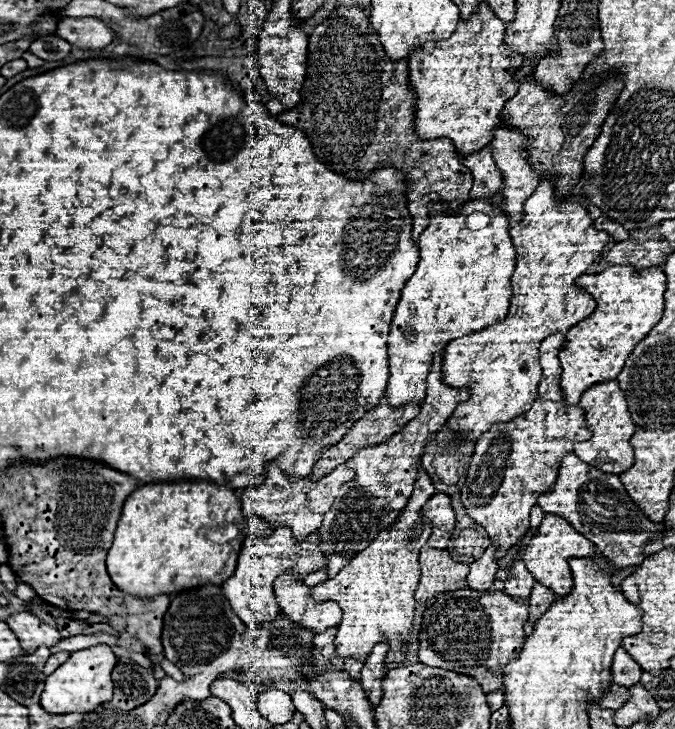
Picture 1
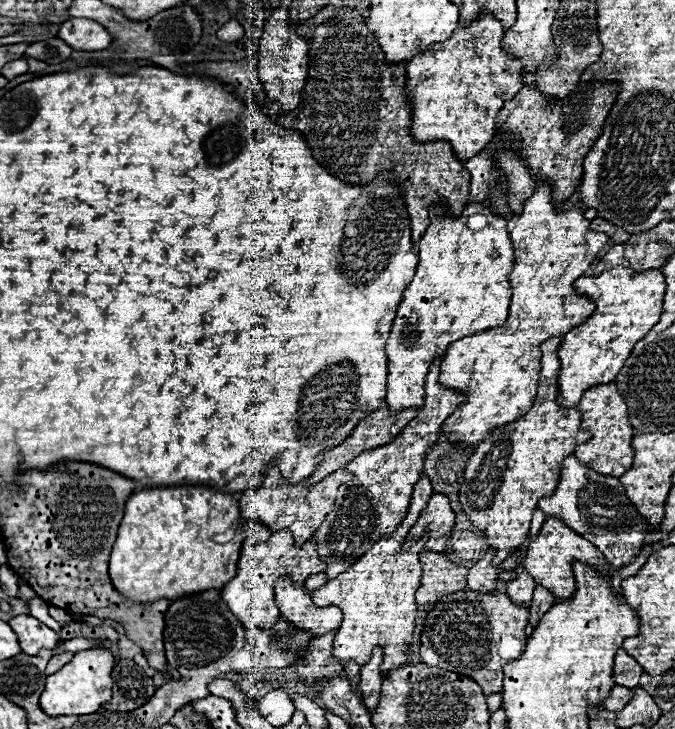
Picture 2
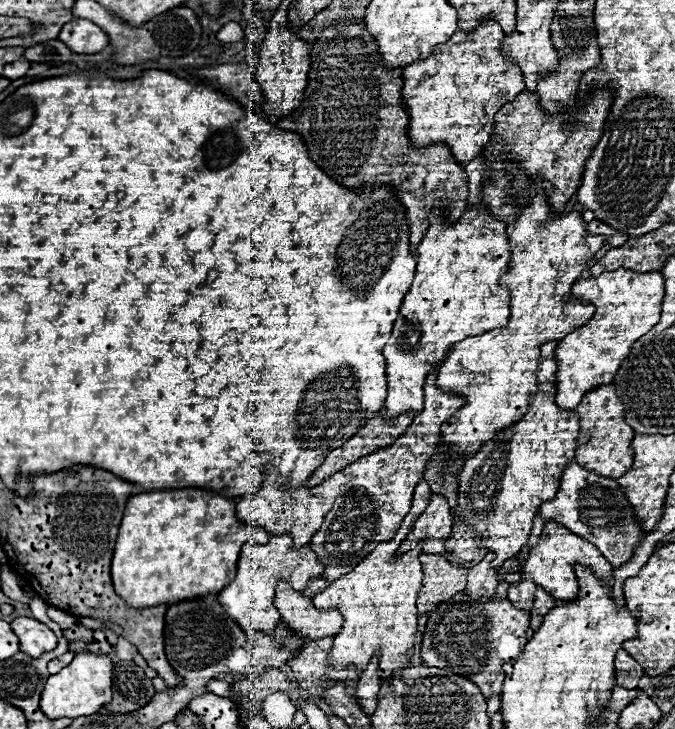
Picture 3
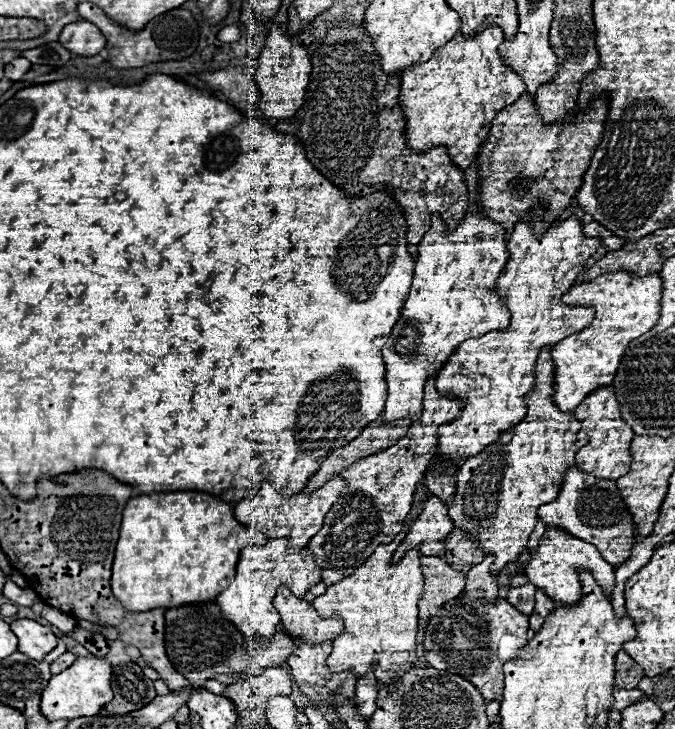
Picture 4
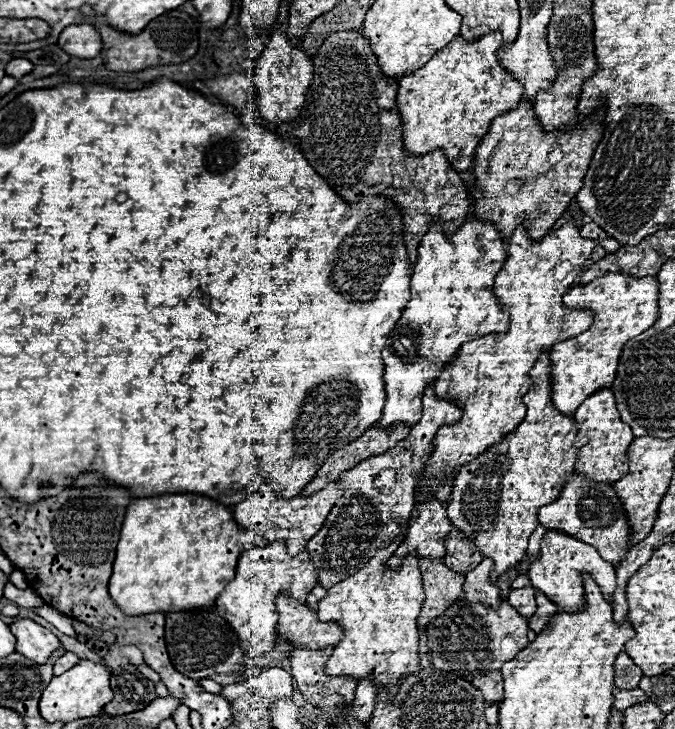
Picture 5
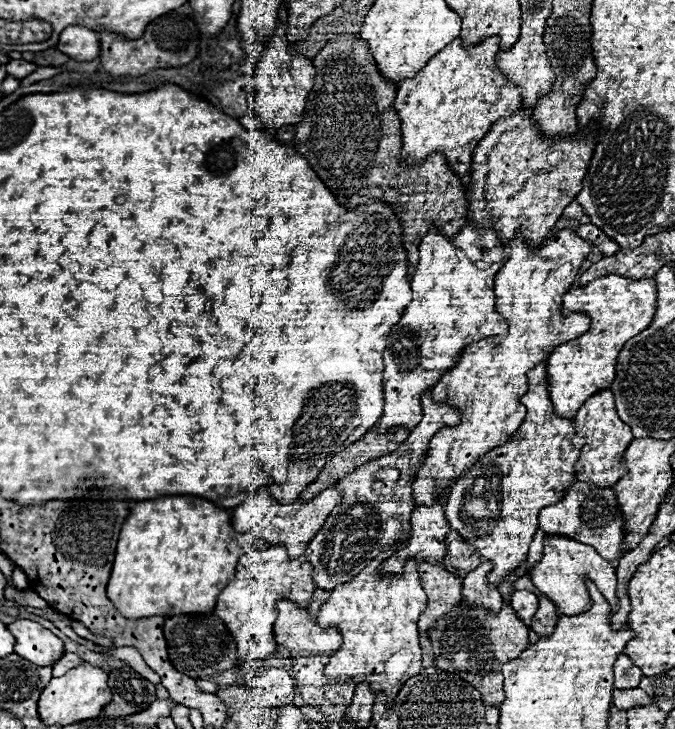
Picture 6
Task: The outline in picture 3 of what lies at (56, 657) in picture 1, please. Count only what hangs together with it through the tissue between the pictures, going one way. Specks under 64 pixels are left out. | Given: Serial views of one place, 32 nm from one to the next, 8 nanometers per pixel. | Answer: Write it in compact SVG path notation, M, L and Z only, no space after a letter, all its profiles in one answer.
M66 652L66 654L58 656L58 658L54 658L54 660L48 664L48 672L50 672L50 674L56 674L60 668L66 668L66 664L70 664L72 658L74 658L74 652Z

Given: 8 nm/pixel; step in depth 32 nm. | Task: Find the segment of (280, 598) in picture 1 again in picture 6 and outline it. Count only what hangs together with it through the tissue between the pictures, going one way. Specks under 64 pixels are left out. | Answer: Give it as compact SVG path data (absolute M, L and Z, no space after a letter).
M280 600L278 602L278 620L274 624L274 640L278 646L286 648L290 658L298 658L302 654L320 656L340 650L342 638L336 628L322 630L306 610L298 608L294 602Z

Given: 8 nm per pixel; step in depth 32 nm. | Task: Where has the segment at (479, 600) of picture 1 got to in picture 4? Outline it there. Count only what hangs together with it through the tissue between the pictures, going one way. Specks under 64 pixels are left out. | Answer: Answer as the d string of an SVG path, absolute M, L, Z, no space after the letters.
M458 596L450 600L438 616L426 626L424 656L430 666L456 672L464 680L480 688L486 702L502 698L502 664L516 658L520 648L528 644L528 616L520 614L506 598L498 598L496 604L486 604L484 600L468 600Z

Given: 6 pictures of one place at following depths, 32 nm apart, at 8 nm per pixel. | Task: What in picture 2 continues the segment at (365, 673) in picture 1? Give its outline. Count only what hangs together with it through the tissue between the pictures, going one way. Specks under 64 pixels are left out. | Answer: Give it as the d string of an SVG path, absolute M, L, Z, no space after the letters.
M374 648L372 658L360 672L358 692L360 696L364 696L364 706L368 708L368 712L374 712L380 700L380 684L382 684L380 662L382 662L382 648Z

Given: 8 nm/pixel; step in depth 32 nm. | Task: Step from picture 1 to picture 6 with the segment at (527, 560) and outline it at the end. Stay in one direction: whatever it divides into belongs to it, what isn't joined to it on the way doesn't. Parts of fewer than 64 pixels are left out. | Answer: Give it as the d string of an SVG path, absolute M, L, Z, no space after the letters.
M546 536L544 538L544 556L534 566L530 578L532 578L534 586L556 604L556 608L562 616L578 616L580 612L584 612L584 608L588 608L590 596L586 590L586 580L592 580L596 584L596 588L604 594L604 598L610 604L612 614L618 608L616 572L614 572L612 562L604 560L602 556L598 556L598 552L592 546L586 546L582 542L562 538L562 536Z

